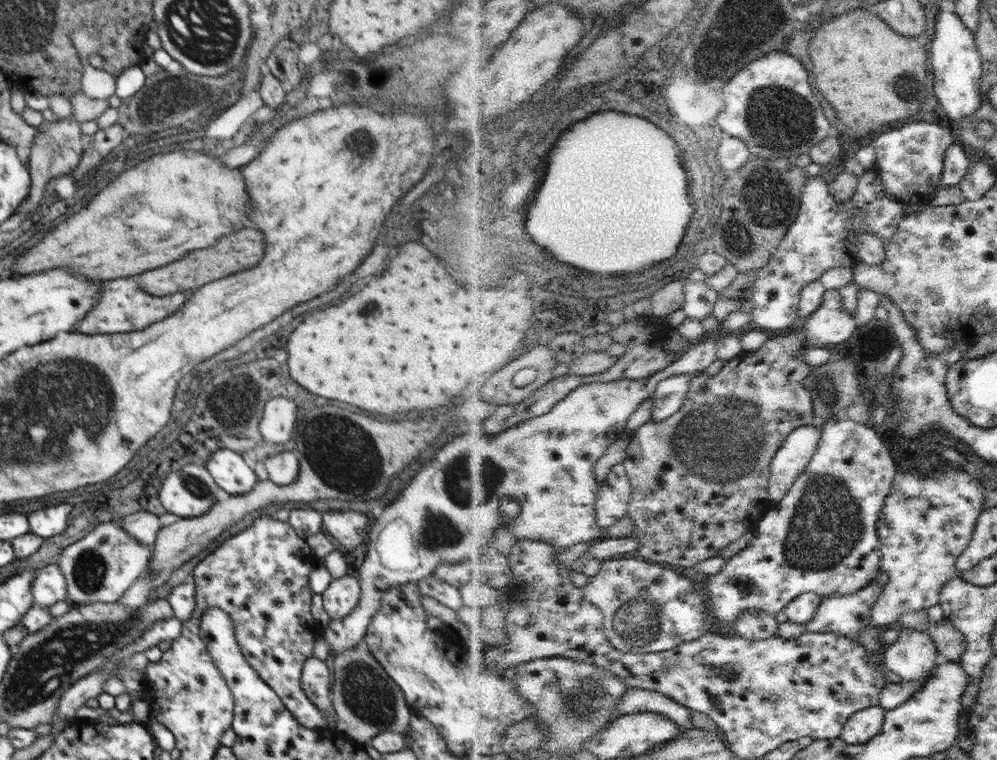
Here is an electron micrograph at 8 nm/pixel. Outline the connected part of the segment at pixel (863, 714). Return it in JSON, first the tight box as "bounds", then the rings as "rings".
{"bounds":[842,704,887,744],"rings":[[[881,704],[861,710],[848,721],[842,738],[854,744],[868,743],[882,733],[886,714],[887,710]]]}

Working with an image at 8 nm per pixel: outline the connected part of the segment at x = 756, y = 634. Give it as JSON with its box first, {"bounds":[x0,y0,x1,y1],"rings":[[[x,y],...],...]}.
{"bounds":[735,611,779,640],"rings":[[[742,611],[739,620],[735,624],[737,633],[749,640],[766,640],[779,635],[778,618],[774,613],[758,613],[758,611]]]}

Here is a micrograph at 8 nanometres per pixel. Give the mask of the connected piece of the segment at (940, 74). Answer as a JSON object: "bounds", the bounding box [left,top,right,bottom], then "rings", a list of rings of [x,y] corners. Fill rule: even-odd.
{"bounds":[930,9,981,118],"rings":[[[942,9],[936,18],[934,39],[930,45],[930,64],[934,66],[934,92],[950,118],[964,118],[980,107],[981,56],[976,38],[960,15]]]}

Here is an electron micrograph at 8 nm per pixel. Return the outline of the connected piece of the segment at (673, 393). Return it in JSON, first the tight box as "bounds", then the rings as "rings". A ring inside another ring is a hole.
{"bounds":[654,374,697,421],"rings":[[[697,374],[676,375],[661,382],[654,394],[654,421],[668,420],[684,406]]]}

